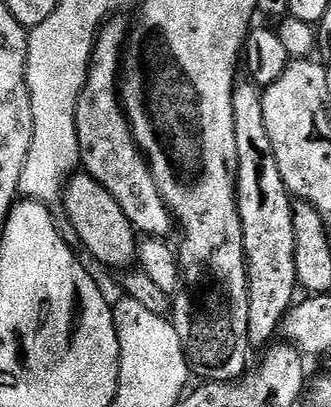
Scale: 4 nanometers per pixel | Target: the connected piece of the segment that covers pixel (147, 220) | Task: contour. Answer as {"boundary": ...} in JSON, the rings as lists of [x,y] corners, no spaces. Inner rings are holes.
{"boundary":[[[111,17],[98,30],[90,57],[90,68],[86,73],[86,84],[74,110],[82,154],[81,166],[85,174],[91,175],[103,189],[112,193],[112,197],[116,197],[116,205],[124,209],[124,217],[128,217],[135,232],[146,237],[166,237],[170,227],[172,231],[170,210],[158,196],[150,169],[134,144],[134,136],[130,134],[130,125],[120,102],[120,64],[128,34],[127,20],[122,19],[125,18]]]}

